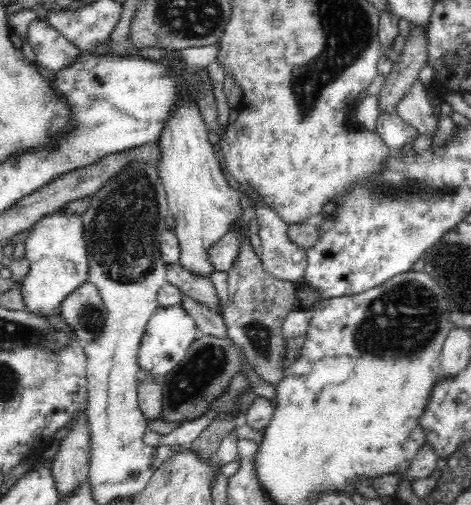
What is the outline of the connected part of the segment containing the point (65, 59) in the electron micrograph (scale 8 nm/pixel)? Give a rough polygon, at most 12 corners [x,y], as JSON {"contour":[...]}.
{"contour":[[44,18],[27,31],[37,64],[55,74],[82,52]]}

